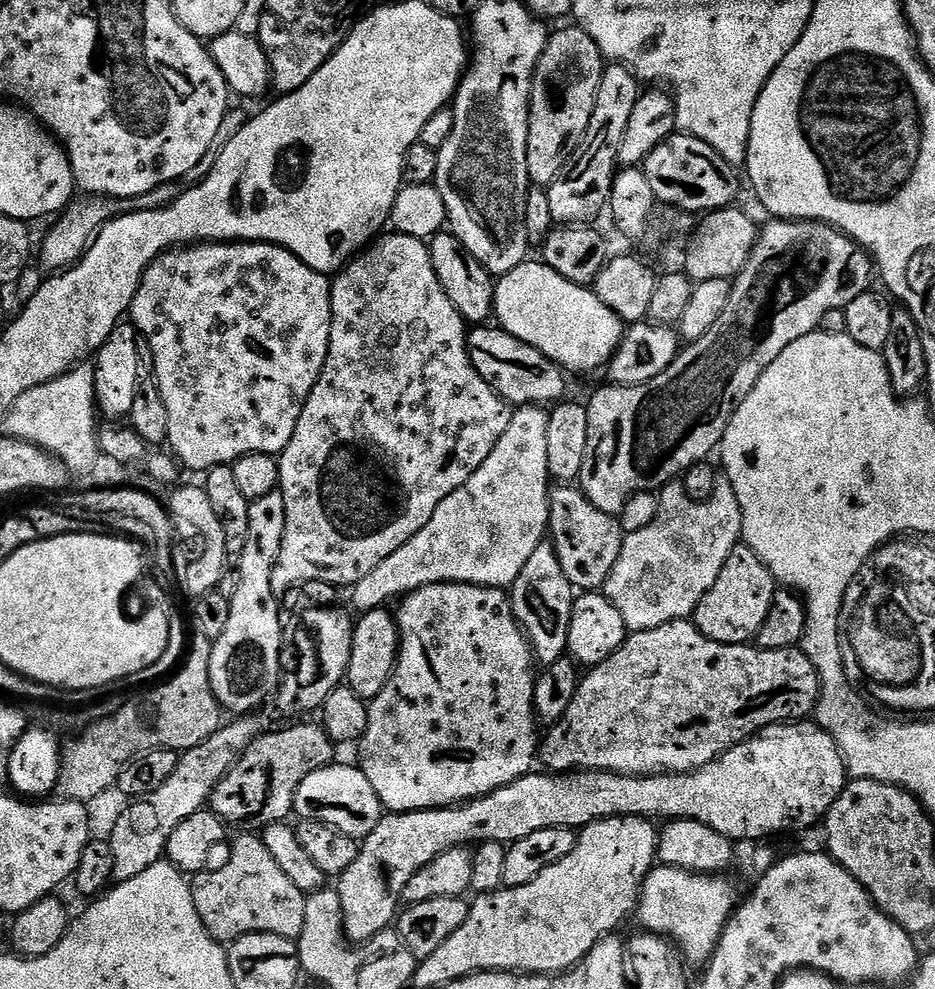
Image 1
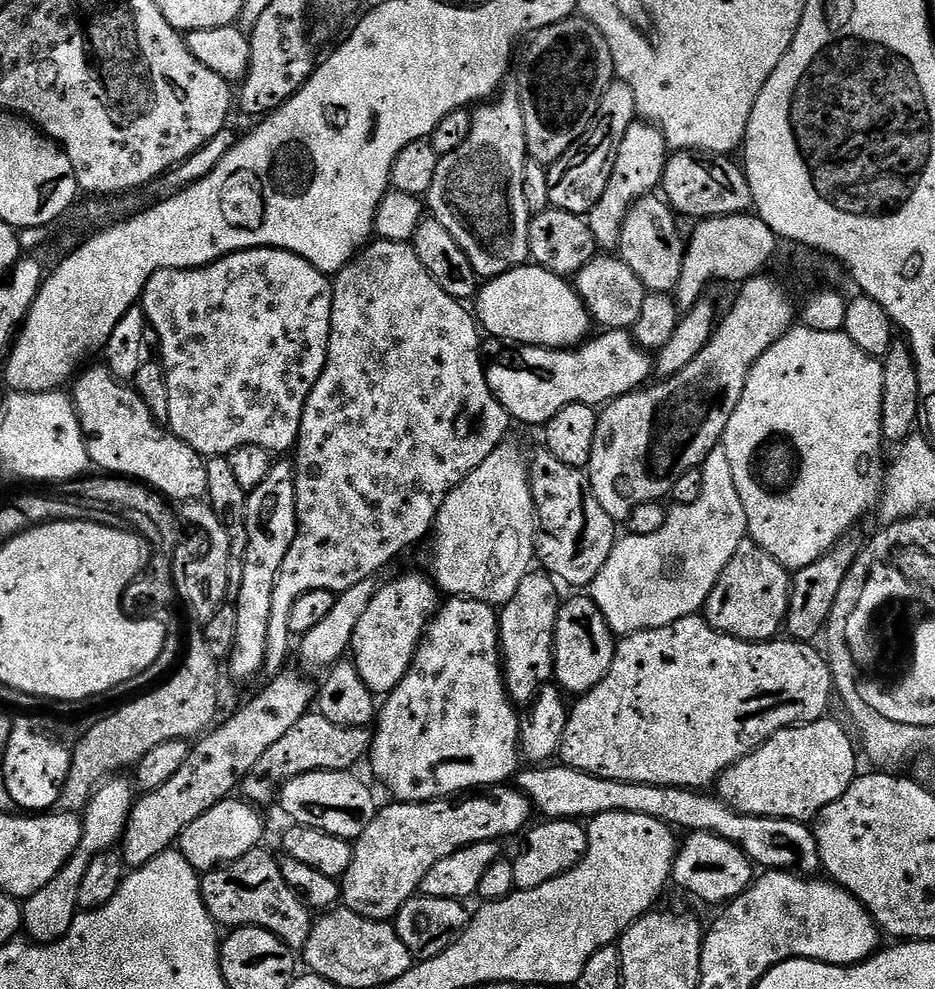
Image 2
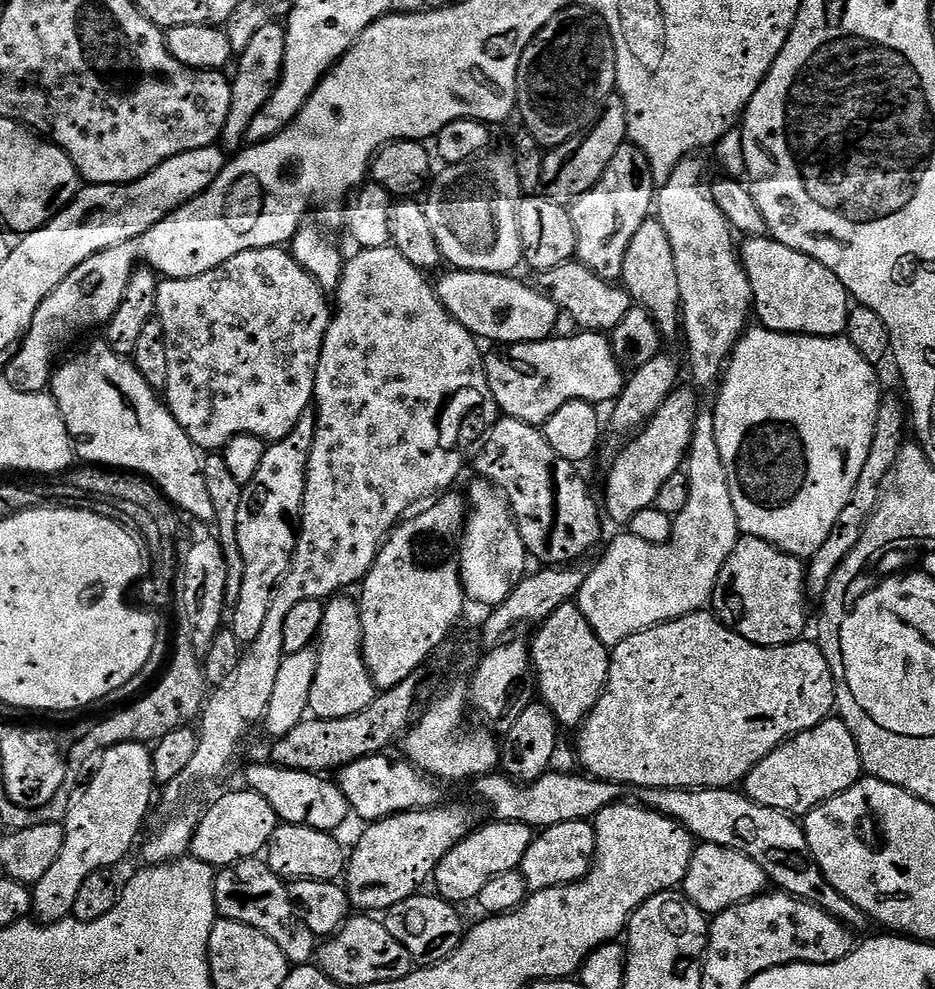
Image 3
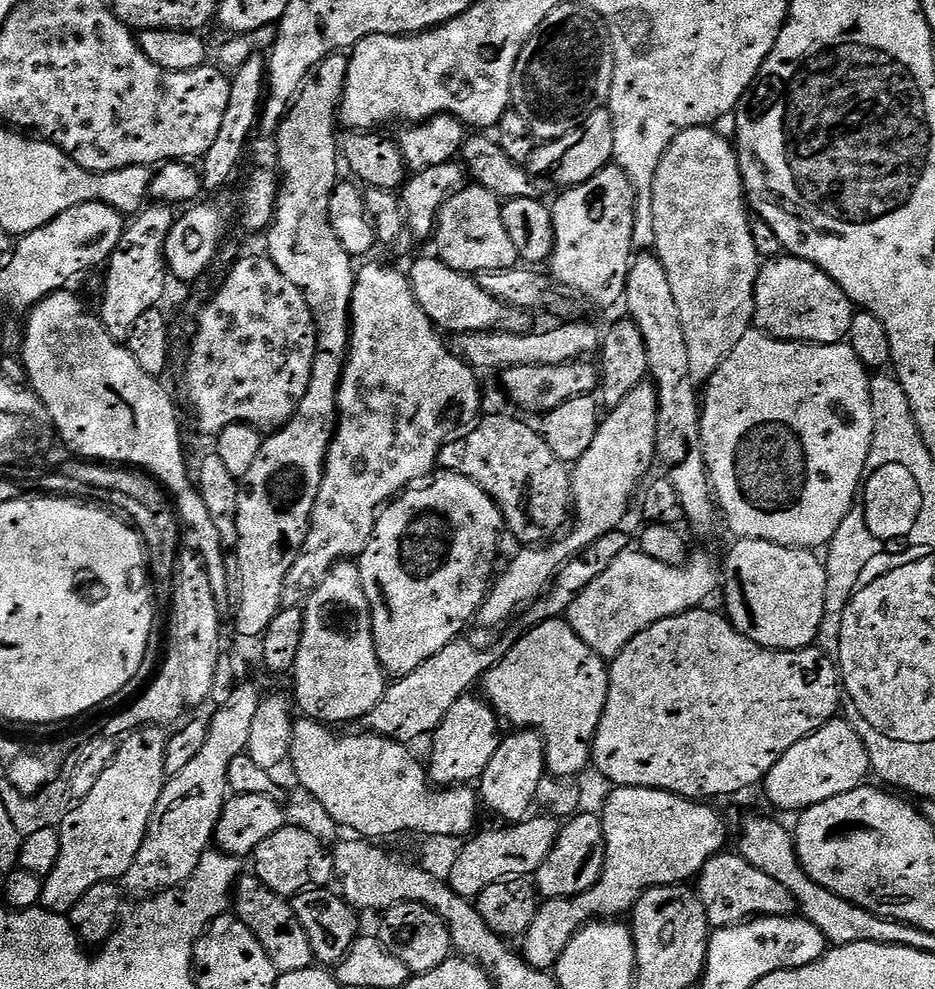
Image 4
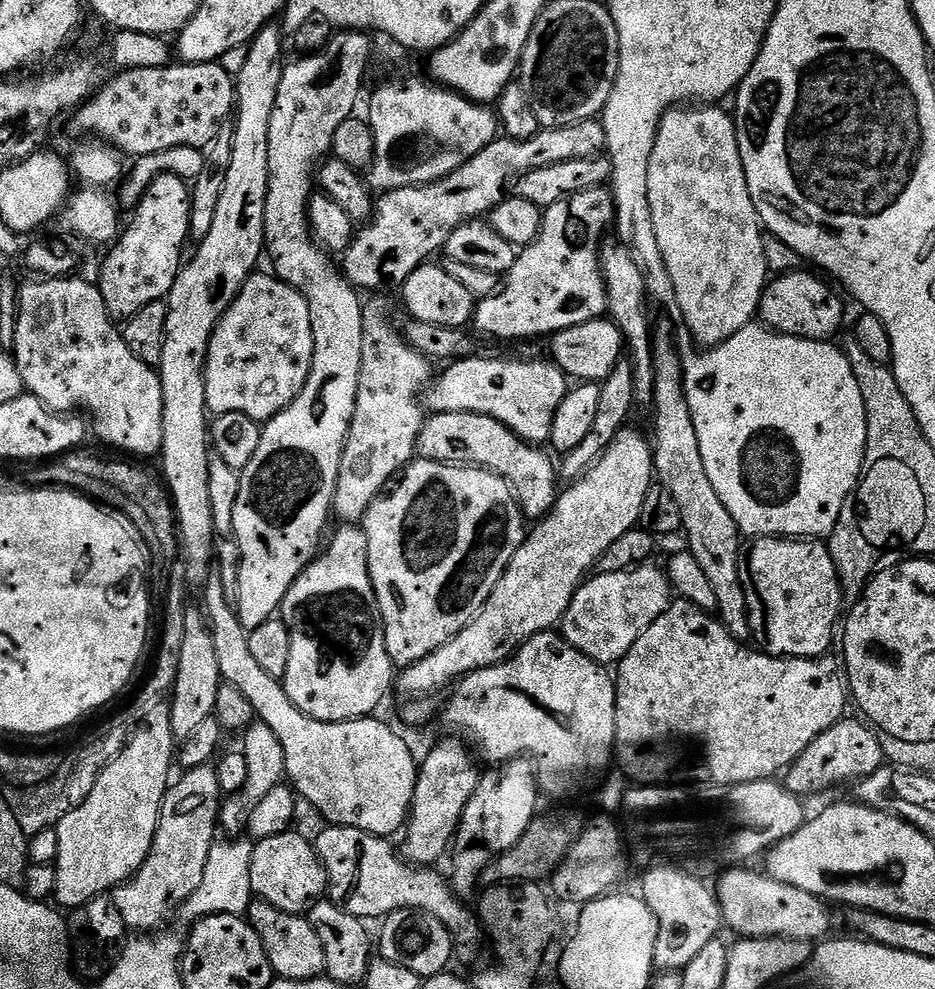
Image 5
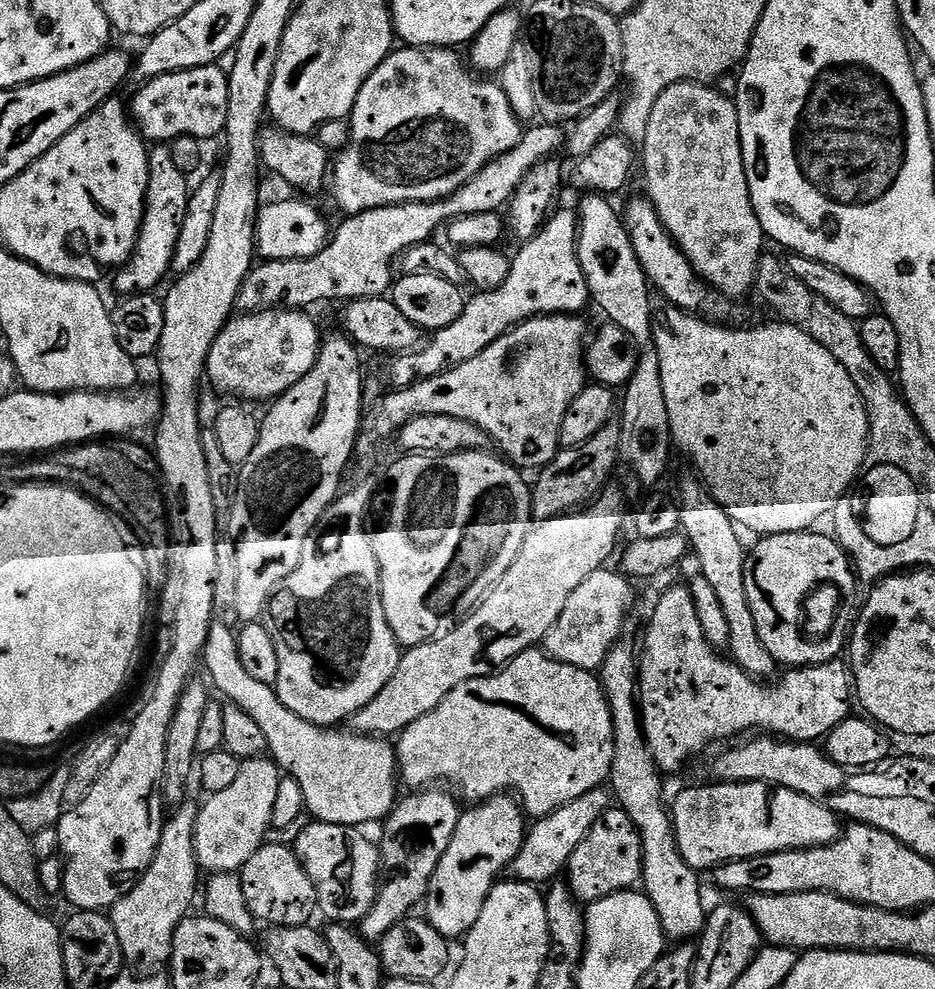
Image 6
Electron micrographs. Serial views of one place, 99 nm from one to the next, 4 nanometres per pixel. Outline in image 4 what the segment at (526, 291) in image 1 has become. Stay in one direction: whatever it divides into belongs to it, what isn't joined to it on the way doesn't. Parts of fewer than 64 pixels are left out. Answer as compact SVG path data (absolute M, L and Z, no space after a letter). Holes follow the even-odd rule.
M439 258L420 260L410 271L412 289L432 323L448 334L457 332L529 331L529 313L513 308L478 286L471 275L446 266Z

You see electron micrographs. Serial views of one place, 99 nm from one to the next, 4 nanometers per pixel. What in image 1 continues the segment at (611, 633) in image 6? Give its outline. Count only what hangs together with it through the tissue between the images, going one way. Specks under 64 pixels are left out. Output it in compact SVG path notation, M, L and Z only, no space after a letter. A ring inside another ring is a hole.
M680 482L667 484L658 495L660 501L654 522L642 530L625 535L622 554L618 554L618 562L614 562L614 570L610 570L610 578L602 589L602 595L614 602L618 614L622 614L629 633L654 630L675 620L689 619L695 613L698 602L702 602L706 590L710 590L718 574L722 574L722 566L726 566L730 550L741 543L744 535L742 510L735 504L722 507L691 500Z

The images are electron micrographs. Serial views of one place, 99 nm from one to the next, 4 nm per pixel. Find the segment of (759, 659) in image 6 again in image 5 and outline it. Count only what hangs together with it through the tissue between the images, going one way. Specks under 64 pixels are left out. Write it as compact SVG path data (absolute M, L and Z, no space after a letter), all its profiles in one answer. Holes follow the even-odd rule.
M656 324L652 337L652 365L654 366L654 390L652 404L656 408L656 440L652 444L652 467L655 479L670 494L674 494L674 502L678 502L678 514L682 514L682 536L688 539L687 551L698 558L698 566L706 573L710 582L710 590L714 590L716 603L715 615L720 623L730 630L735 640L748 642L752 640L752 627L748 621L748 607L746 606L746 590L742 590L740 581L740 554L742 551L742 533L734 518L730 518L730 510L722 506L722 498L718 498L718 490L714 490L710 477L706 475L706 466L702 463L702 450L698 447L698 434L694 434L694 418L690 418L690 406L686 402L684 393L684 361L681 349L676 349L672 341L672 328L668 324Z

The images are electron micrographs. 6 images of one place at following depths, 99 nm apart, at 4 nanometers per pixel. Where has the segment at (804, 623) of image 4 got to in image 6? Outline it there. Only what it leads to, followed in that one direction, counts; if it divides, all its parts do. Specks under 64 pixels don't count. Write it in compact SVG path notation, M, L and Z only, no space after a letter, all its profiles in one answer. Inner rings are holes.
M820 530L765 536L755 542L757 544L753 548L751 545L744 562L746 598L750 598L750 610L754 610L754 626L758 626L762 646L770 650L777 665L793 669L840 660L845 655L852 625L862 607L862 592L854 564L844 553L844 548L831 535L823 536ZM820 585L836 587L842 597L842 607L832 632L823 639L811 639L802 627L804 604Z

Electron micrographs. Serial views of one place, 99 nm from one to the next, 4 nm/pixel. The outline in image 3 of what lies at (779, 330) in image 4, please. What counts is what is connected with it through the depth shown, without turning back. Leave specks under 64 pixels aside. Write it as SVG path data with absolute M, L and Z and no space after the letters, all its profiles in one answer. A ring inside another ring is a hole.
M771 236L747 237L743 242L740 261L751 284L753 311L761 327L770 332L820 337L847 331L852 299L832 271Z

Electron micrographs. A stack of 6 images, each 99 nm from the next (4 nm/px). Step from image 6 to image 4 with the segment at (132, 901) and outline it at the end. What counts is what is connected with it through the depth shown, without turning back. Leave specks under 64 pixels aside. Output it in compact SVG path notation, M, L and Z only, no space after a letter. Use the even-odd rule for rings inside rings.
M241 683L230 702L221 705L217 713L211 716L201 753L181 774L171 777L159 795L142 847L122 878L125 891L140 892L142 896L155 895L166 889L180 887L192 876L202 854L211 847L218 818L228 801L230 762L247 751L250 729L261 703L262 694L257 688L252 684Z

